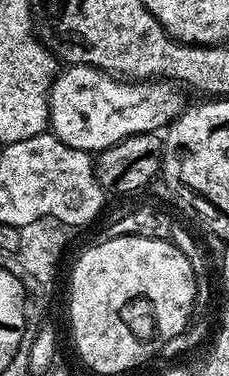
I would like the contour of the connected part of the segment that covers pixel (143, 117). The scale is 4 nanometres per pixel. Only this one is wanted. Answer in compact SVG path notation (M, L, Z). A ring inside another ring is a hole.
M71 64L59 71L50 88L50 130L68 147L97 154L132 134L161 133L169 128L187 107L188 101L182 97L182 92L183 89L179 85L169 80L159 78L135 82L129 78L119 78L104 72L101 68L89 68L86 64Z

